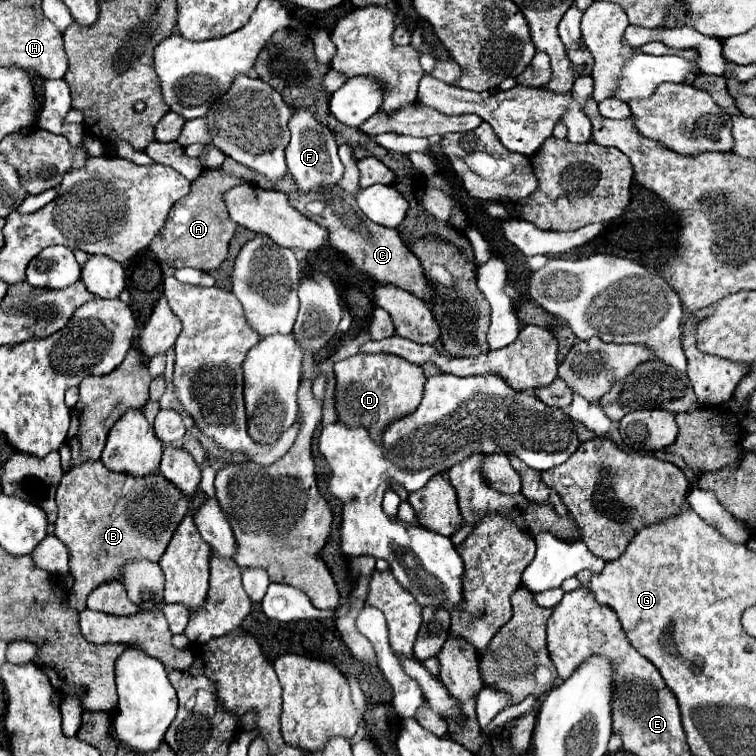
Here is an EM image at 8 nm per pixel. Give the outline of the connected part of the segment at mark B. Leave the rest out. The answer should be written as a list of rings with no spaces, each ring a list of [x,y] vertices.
[[[97,460],[71,468],[63,474],[57,490],[57,506],[59,506],[59,516],[55,522],[55,536],[63,540],[63,544],[69,550],[69,574],[75,580],[73,590],[69,594],[69,606],[81,612],[85,610],[85,600],[91,590],[95,590],[105,582],[123,580],[125,564],[135,560],[159,562],[175,528],[179,526],[179,520],[183,520],[183,516],[189,512],[191,502],[161,474],[147,478],[133,478],[129,474],[109,472]]]

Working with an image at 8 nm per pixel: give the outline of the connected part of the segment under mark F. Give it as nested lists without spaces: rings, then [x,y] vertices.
[[[297,110],[289,122],[291,142],[287,146],[287,166],[299,188],[299,192],[315,192],[319,188],[335,186],[343,178],[343,164],[337,154],[337,142],[333,132],[319,124],[317,118],[307,110]]]

